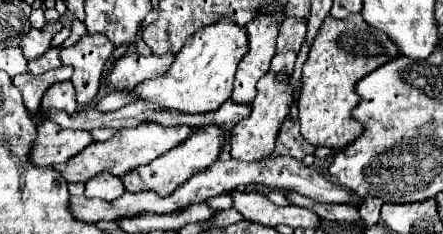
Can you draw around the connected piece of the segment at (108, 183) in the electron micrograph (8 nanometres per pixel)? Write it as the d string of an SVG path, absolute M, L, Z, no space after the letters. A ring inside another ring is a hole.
M101 172L95 178L91 178L89 182L85 182L85 194L89 198L101 198L101 200L113 202L123 192L125 190L123 190L121 180L117 176L111 176L109 172Z

